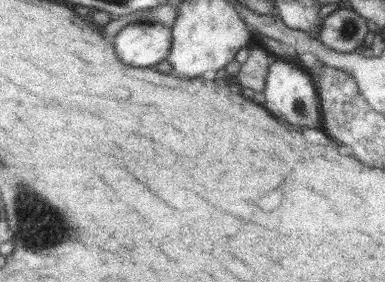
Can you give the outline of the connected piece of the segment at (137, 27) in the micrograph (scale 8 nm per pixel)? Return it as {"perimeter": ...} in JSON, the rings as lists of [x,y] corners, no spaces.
{"perimeter":[[[131,23],[115,37],[118,57],[132,67],[154,67],[165,60],[173,42],[171,27],[155,23]]]}

